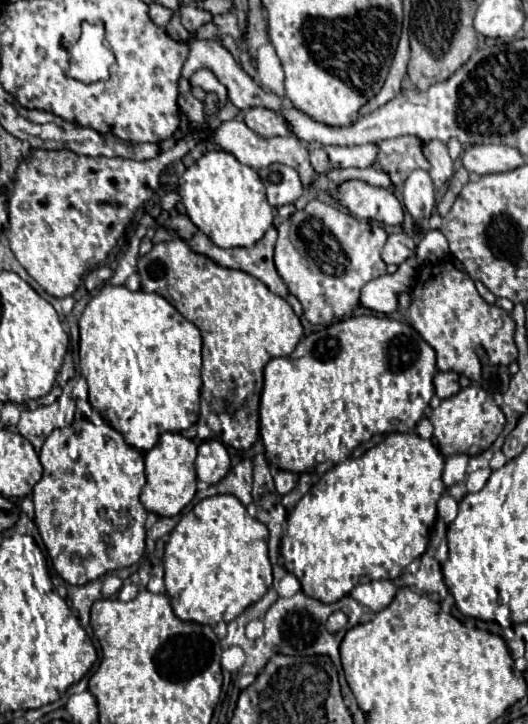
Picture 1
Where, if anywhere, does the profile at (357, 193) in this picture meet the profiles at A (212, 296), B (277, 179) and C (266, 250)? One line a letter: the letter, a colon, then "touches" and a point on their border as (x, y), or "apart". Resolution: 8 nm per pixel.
A: apart
B: apart
C: apart

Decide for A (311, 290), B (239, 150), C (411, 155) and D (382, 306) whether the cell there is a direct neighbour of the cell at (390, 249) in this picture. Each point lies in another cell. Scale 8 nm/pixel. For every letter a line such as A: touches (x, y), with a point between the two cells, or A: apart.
A: touches (382, 250)
B: apart
C: apart
D: touches (407, 259)

